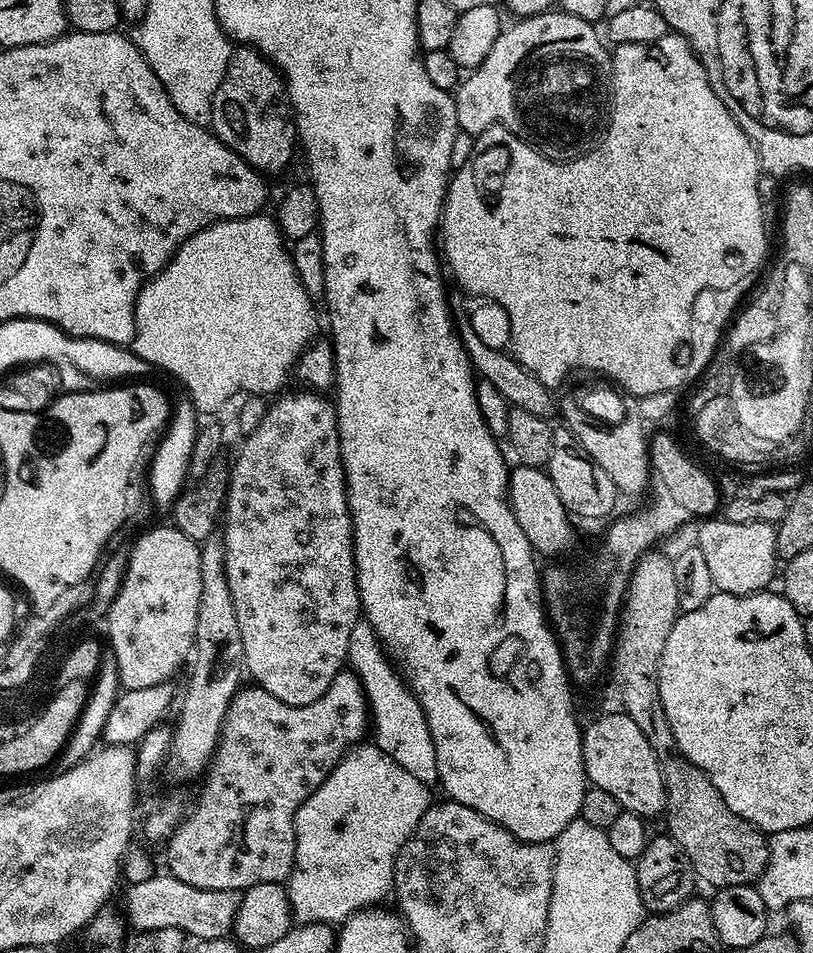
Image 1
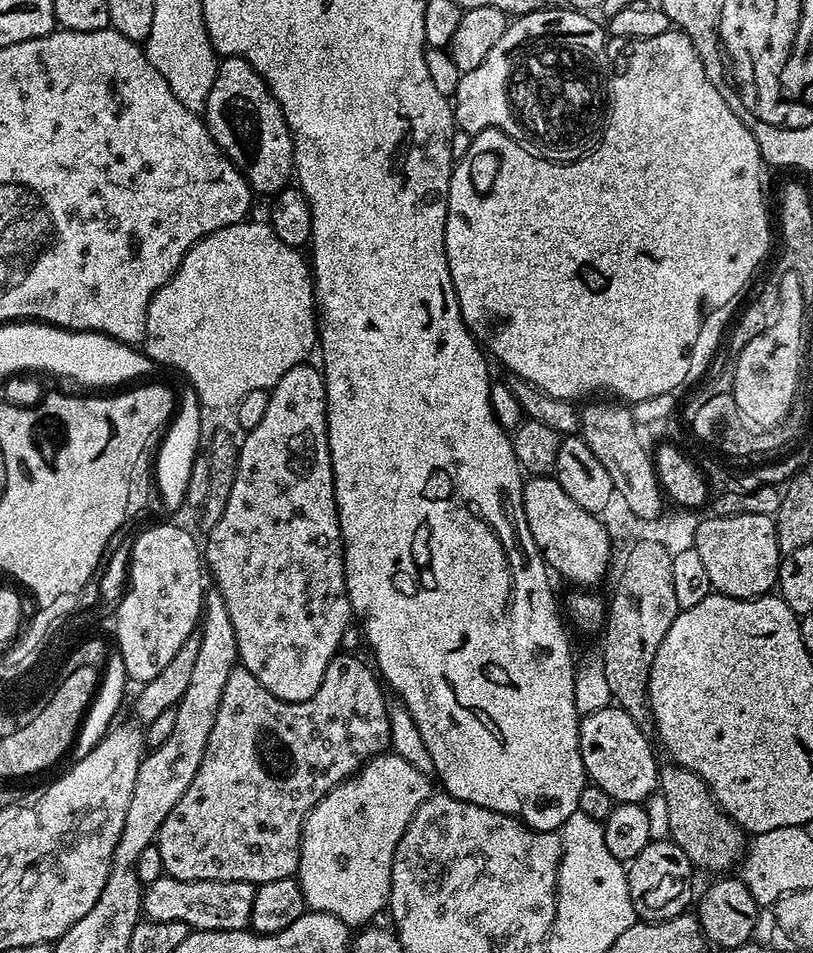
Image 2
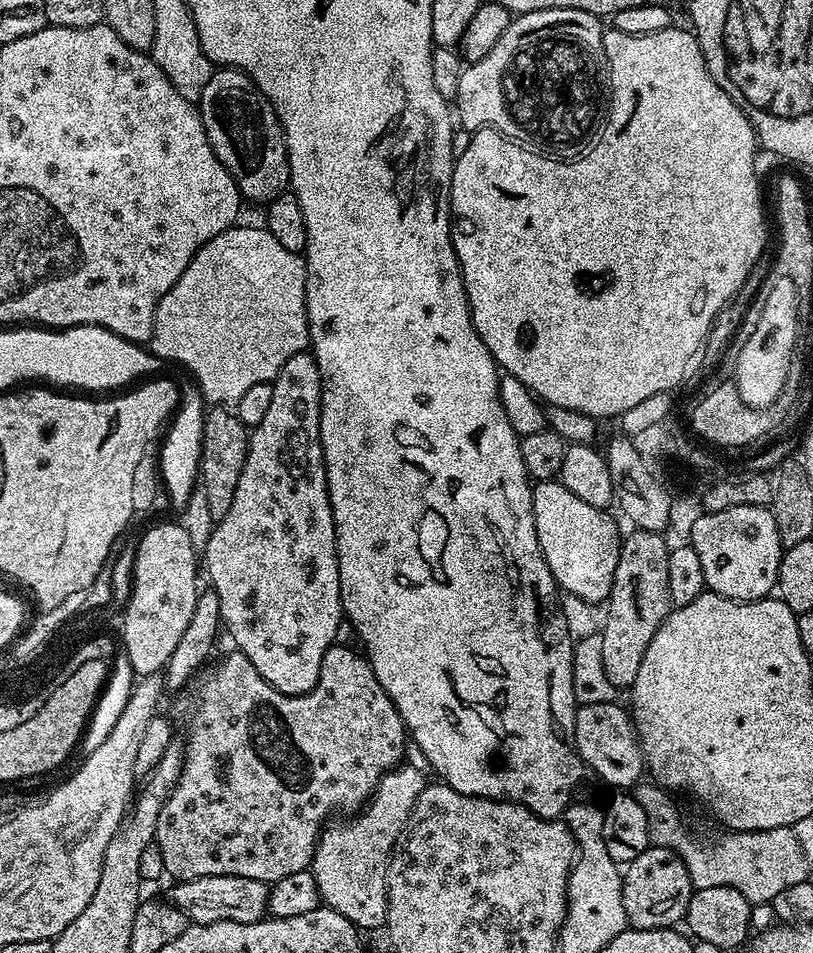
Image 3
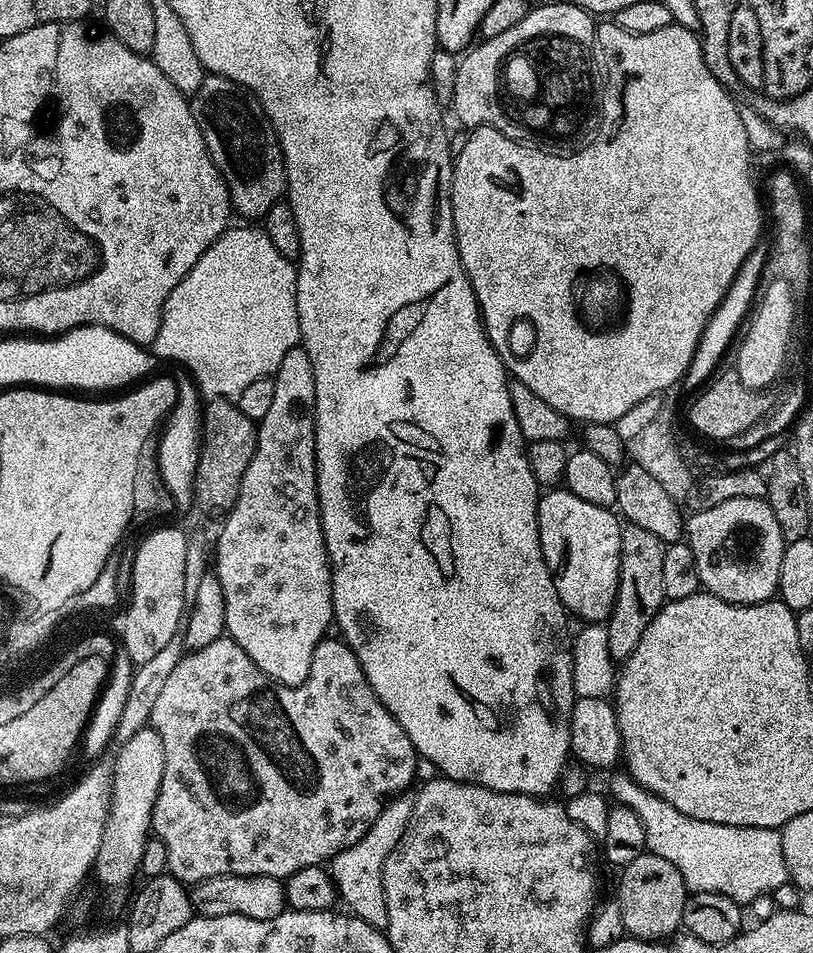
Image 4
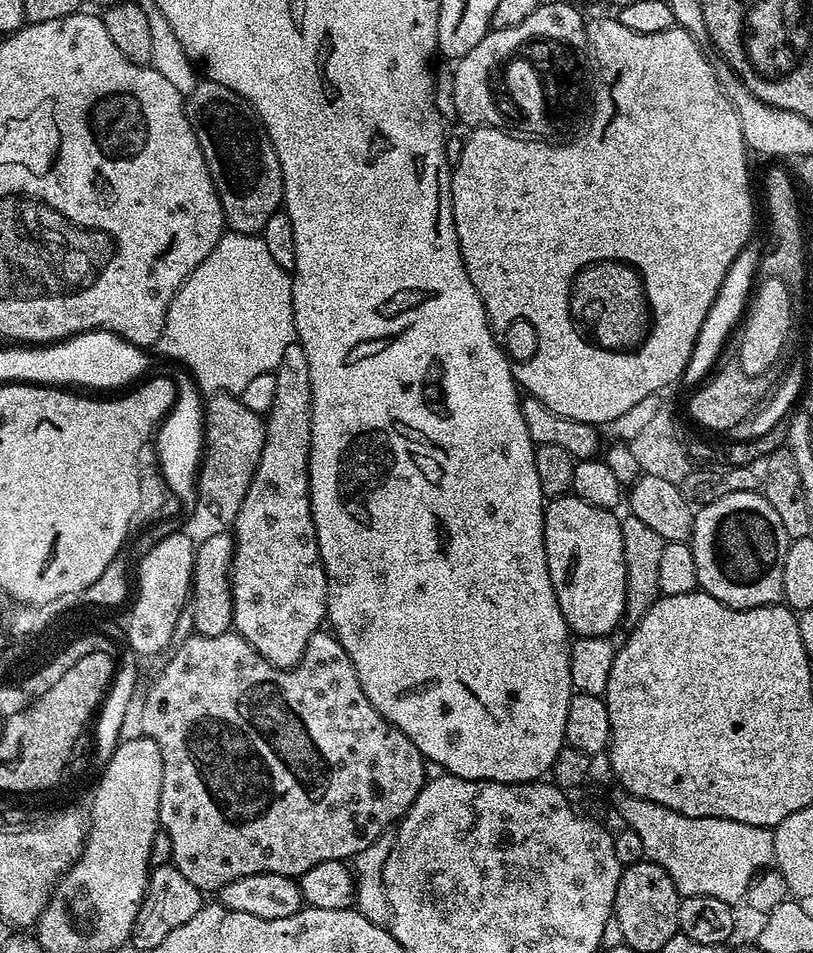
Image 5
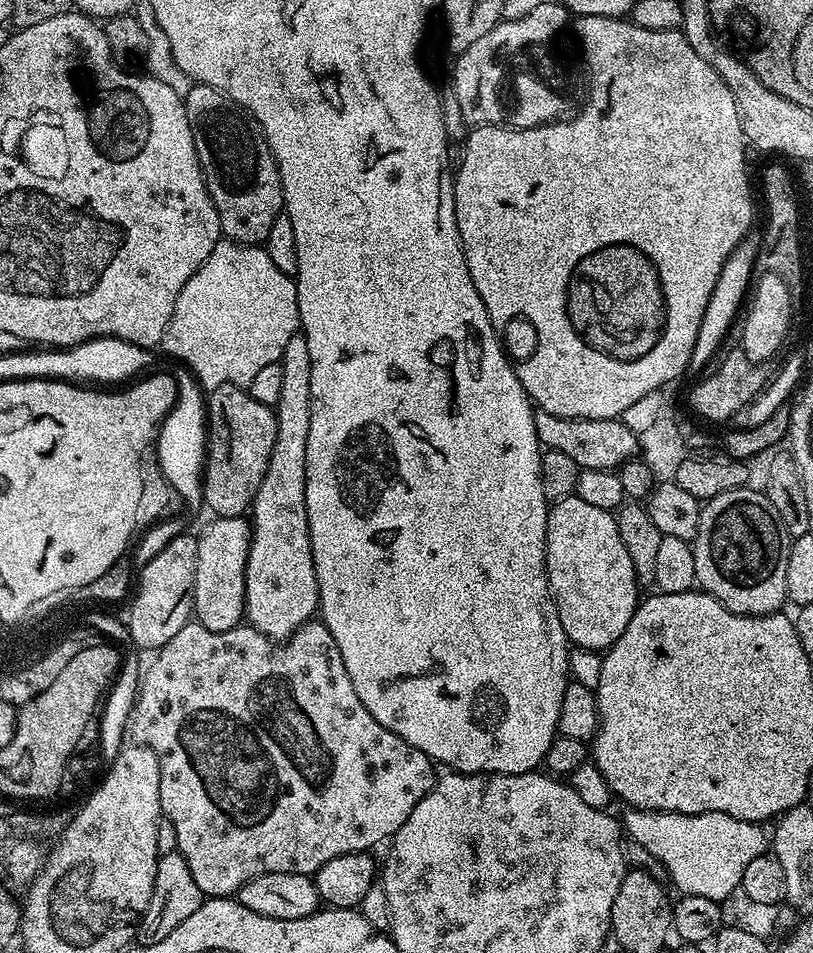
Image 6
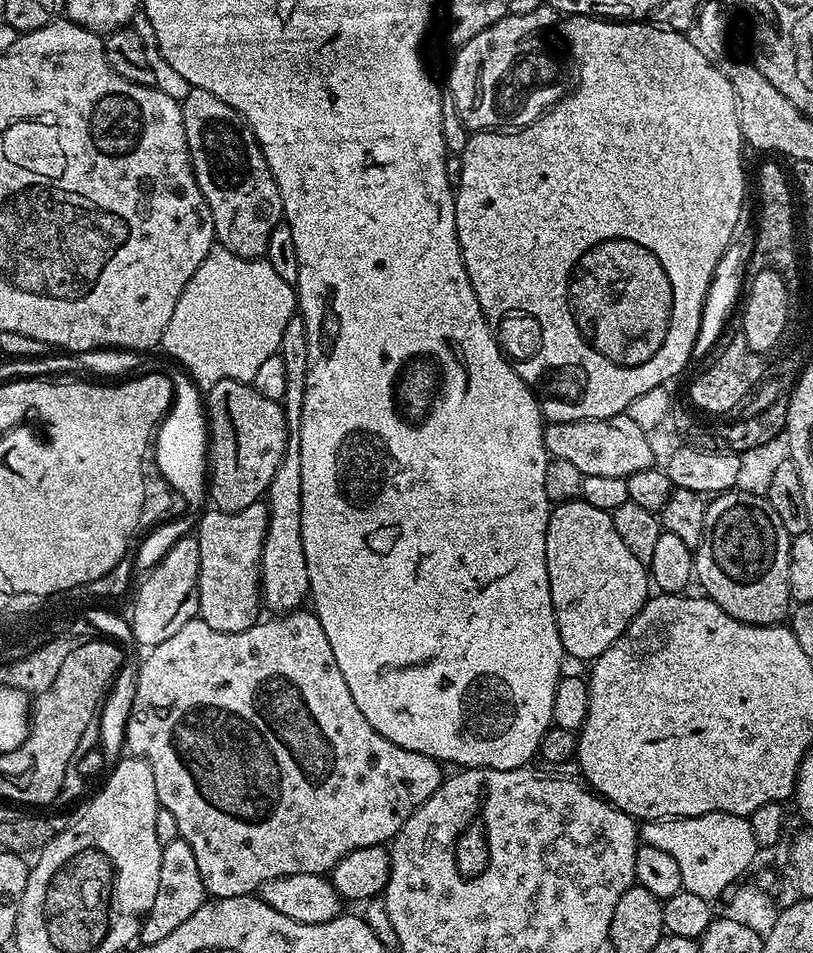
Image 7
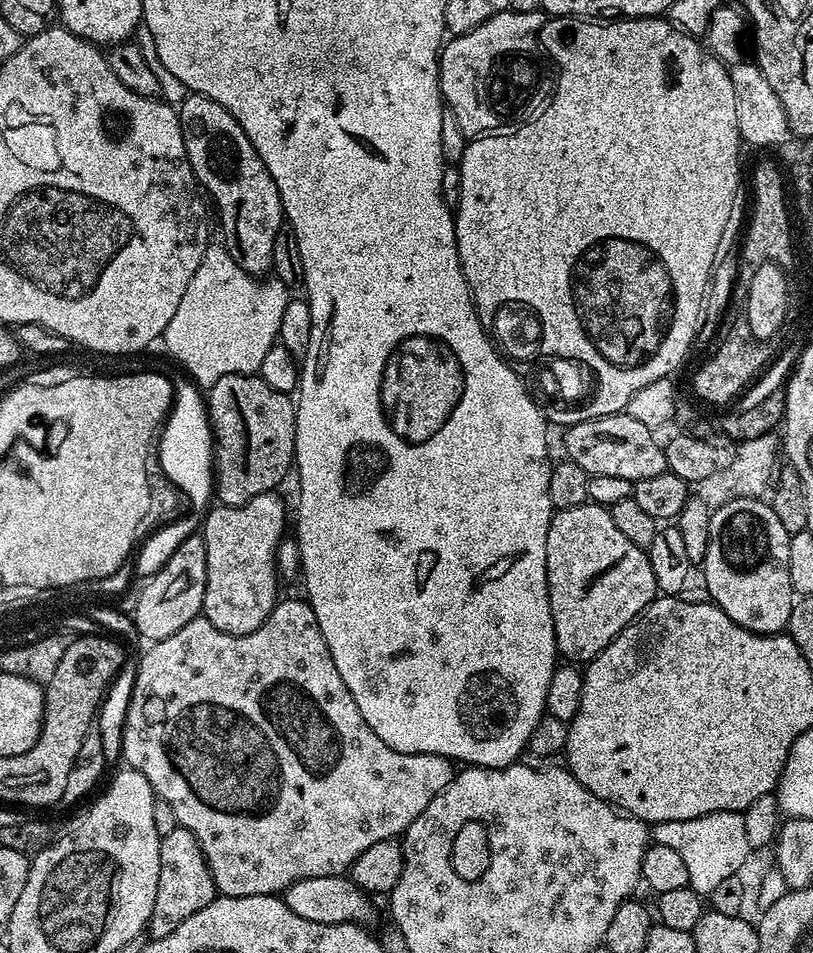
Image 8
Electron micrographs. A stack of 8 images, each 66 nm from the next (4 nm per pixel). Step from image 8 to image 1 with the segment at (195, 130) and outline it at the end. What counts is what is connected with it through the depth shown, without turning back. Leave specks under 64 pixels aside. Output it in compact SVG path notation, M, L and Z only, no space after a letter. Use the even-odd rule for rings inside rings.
M240 46L233 51L226 74L212 99L210 128L226 147L238 153L251 168L261 174L280 172L291 162L292 151L297 151L298 148L298 137L296 125L290 115L284 78L255 48Z

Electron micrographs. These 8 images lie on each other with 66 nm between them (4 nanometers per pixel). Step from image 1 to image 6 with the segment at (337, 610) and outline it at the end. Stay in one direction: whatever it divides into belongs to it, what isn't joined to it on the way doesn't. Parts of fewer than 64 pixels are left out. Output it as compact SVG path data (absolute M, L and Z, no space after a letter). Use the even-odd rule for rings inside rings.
M297 334L286 342L286 350L282 354L280 363L282 366L282 395L274 405L276 414L277 434L274 438L274 450L270 454L270 462L266 466L266 474L262 478L262 486L258 486L258 494L252 500L250 509L250 523L252 526L252 541L246 558L246 598L244 599L244 614L247 623L257 628L264 636L277 642L283 642L292 637L303 624L317 615L320 606L320 591L318 590L318 578L314 574L314 554L310 550L310 526L306 518L306 438L310 438L310 349L306 346L306 338L303 334Z

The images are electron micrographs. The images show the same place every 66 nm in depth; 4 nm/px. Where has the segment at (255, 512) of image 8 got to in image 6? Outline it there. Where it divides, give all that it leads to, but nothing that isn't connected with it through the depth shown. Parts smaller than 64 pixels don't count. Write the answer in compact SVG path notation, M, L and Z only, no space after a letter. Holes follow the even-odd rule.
M218 516L199 531L192 599L194 620L211 632L225 632L245 619L246 558L252 541L252 526L244 516Z

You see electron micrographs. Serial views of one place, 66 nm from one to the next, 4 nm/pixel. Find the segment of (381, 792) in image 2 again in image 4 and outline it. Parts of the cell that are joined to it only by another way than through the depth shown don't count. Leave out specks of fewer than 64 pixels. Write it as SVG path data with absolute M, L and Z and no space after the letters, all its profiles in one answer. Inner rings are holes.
M400 794L389 799L385 803L384 809L378 814L378 818L370 826L370 830L366 830L364 837L358 842L354 842L354 846L343 848L330 861L332 881L336 884L339 903L351 915L362 918L362 922L381 930L387 929L388 926L382 870L386 866L386 858L394 850L394 846L398 846L398 842L410 822L412 802L413 797L408 794Z

